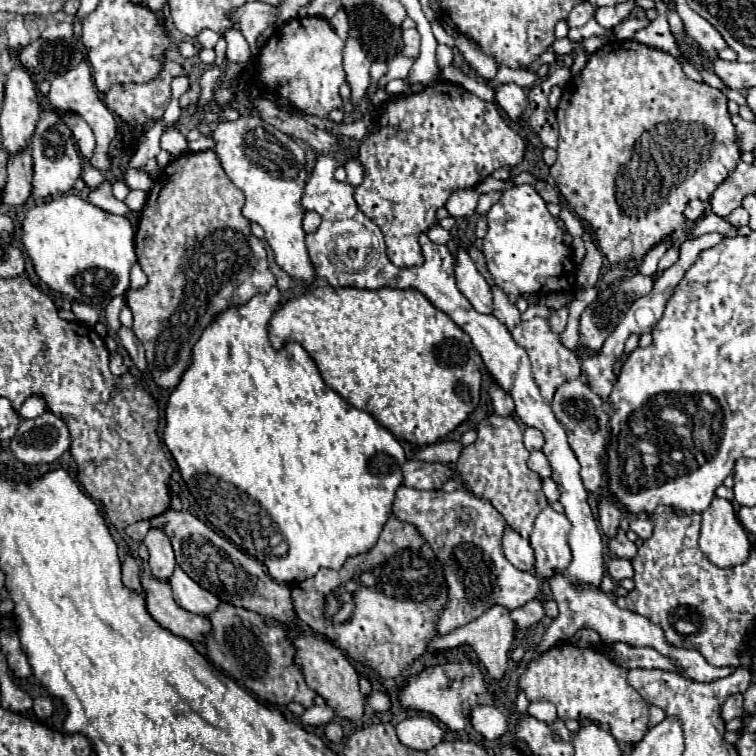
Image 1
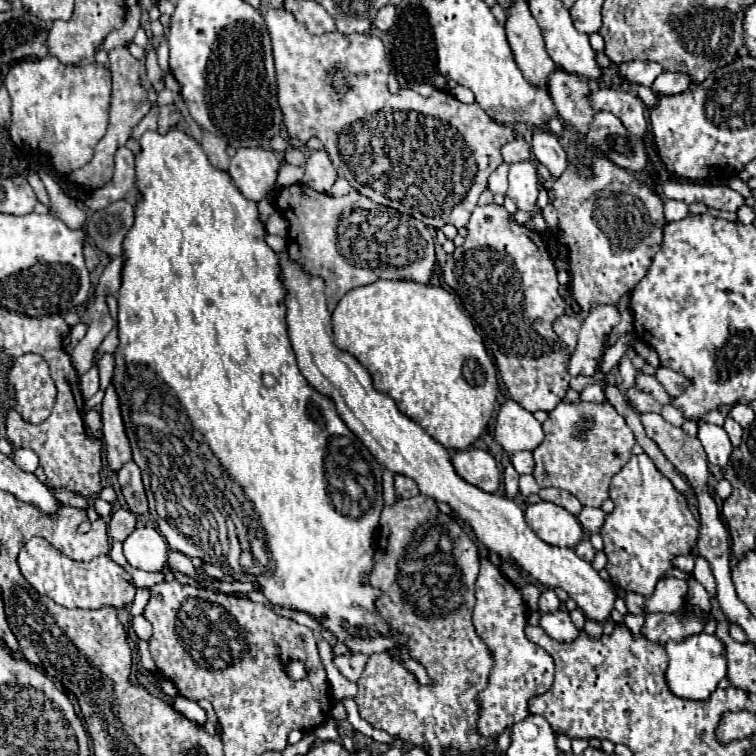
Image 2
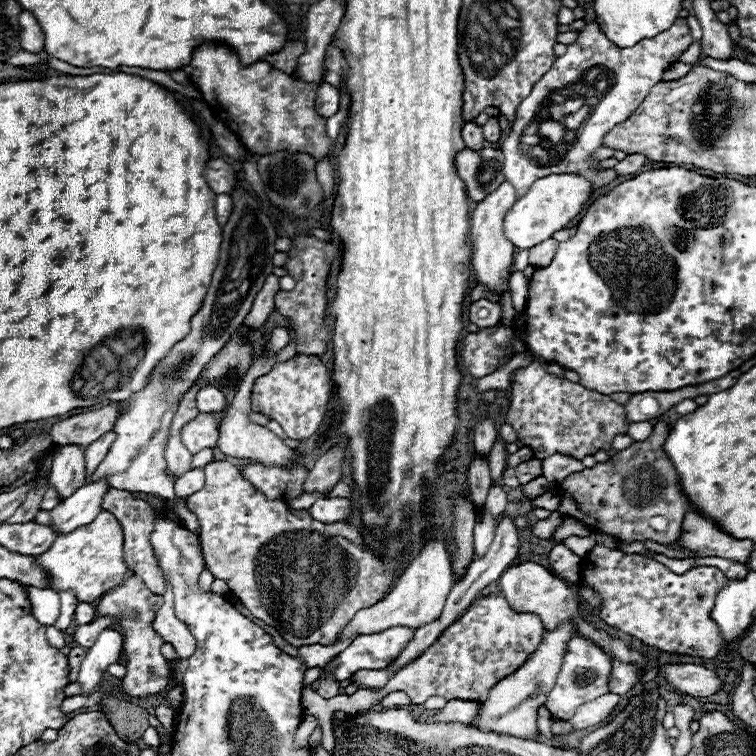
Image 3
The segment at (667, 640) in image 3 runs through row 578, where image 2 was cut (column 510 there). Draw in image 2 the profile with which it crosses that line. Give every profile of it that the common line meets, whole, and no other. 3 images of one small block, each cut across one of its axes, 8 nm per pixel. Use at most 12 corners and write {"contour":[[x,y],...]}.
{"contour":[[490,560],[472,620],[494,660],[476,732],[496,740],[548,692],[554,660]]}

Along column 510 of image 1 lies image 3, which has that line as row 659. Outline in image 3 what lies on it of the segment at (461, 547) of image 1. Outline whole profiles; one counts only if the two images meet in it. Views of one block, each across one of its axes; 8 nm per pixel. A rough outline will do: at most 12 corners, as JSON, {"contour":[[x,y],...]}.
{"contour":[[592,640],[568,642],[546,706],[568,720],[610,692],[610,656]]}

